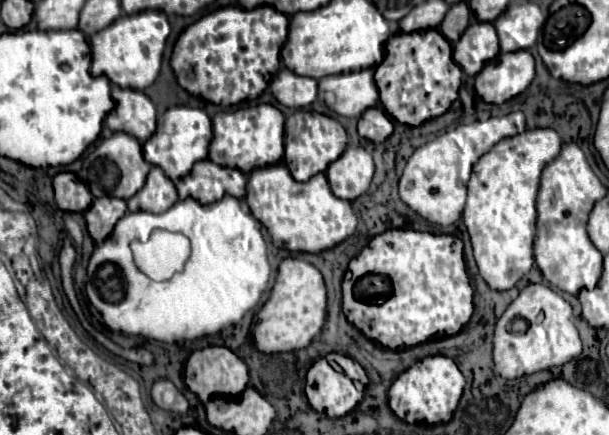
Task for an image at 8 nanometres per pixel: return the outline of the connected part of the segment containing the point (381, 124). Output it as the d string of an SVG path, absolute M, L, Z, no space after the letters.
M375 106L375 108L369 108L361 118L359 118L359 134L375 144L379 142L385 142L393 130L395 130L395 124L393 120L389 118L389 114L385 114L383 108Z

